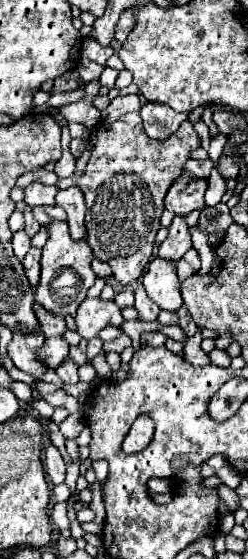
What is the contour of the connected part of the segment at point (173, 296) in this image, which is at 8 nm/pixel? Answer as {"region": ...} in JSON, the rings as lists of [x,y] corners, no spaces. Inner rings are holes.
{"region":[[[156,256],[150,264],[146,274],[142,276],[142,284],[148,296],[162,308],[176,312],[182,306],[180,296],[180,280],[176,276],[176,264],[172,260],[164,260]]]}

